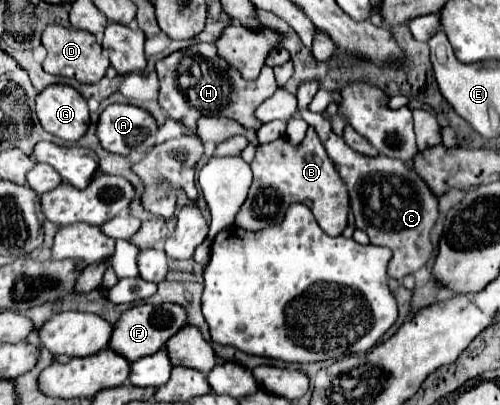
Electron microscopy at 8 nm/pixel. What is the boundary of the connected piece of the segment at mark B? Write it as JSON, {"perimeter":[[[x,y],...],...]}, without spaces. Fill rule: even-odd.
{"perimeter":[[[308,127],[306,137],[300,145],[292,145],[286,137],[280,137],[268,145],[260,145],[250,165],[254,181],[244,205],[236,213],[236,227],[242,227],[246,231],[266,229],[268,225],[280,223],[292,203],[302,203],[310,207],[318,225],[330,237],[338,237],[346,229],[346,219],[350,211],[348,193],[338,171],[334,169],[334,163],[326,157],[326,151],[312,127]]]}

